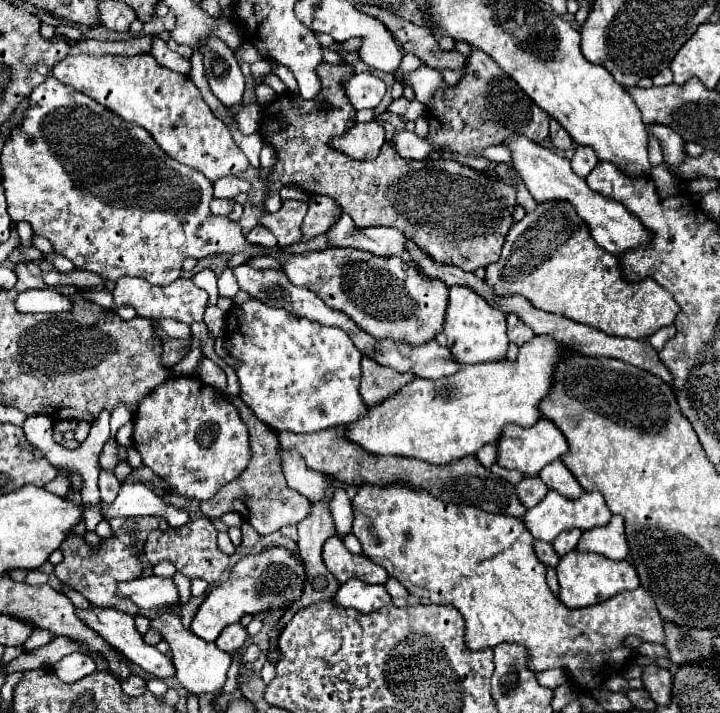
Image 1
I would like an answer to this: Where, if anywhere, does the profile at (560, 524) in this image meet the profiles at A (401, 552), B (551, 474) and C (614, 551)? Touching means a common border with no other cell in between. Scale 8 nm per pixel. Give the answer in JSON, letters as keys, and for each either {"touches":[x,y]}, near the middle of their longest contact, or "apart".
{"A":{"touches":[527,529]},"B":{"touches":[565,496]},"C":{"touches":[599,525]}}

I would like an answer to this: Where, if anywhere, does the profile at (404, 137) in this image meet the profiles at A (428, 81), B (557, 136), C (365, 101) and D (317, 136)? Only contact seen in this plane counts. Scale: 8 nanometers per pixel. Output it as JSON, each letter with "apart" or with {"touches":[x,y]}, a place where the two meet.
{"A":{"touches":[432,99]},"B":{"touches":[549,127]},"C":"apart","D":{"touches":[404,156]}}

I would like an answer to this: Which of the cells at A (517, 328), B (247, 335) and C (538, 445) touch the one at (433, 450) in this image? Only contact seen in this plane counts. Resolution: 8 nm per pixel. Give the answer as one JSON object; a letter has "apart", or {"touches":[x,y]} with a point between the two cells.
{"A":{"touches":[527,341]},"B":{"touches":[358,420]},"C":{"touches":[518,425]}}

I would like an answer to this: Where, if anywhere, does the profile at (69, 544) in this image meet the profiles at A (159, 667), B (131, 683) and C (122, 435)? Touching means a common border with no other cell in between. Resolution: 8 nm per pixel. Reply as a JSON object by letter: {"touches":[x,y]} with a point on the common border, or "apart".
{"A":{"touches":[115,608]},"B":"apart","C":"apart"}

